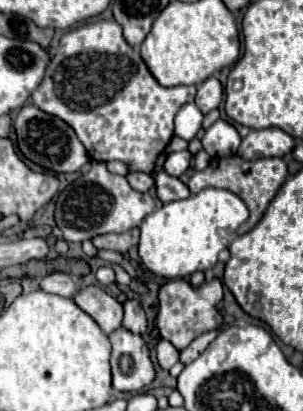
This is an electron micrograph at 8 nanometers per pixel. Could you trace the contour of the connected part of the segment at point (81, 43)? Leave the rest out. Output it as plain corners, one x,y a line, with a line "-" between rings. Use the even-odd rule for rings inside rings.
95,21
65,33
59,41
57,53
59,55
51,59
45,71
43,83
31,95
33,105
71,125
93,161
123,161
129,167
129,173
151,173
157,157
165,151
173,137
173,119
177,111
181,105
195,99
195,87
159,85
141,55
129,43
125,43
121,25
117,21

